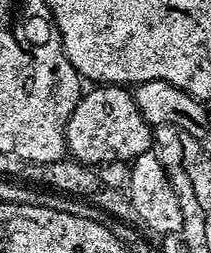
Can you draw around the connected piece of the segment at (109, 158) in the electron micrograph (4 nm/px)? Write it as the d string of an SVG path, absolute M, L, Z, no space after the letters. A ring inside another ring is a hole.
M96 84L79 98L77 107L67 124L67 153L81 164L100 167L115 162L130 163L137 155L150 153L153 149L153 129L148 125L143 113L137 107L130 88L122 85Z

